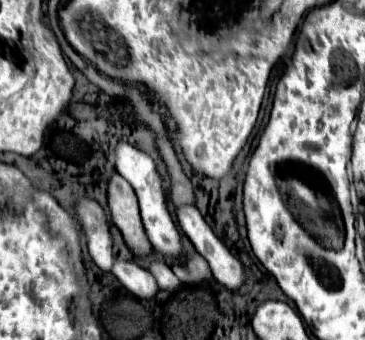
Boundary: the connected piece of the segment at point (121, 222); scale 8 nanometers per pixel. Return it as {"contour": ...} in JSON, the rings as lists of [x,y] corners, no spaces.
{"contour":[[[112,174],[108,180],[108,208],[114,226],[122,232],[126,244],[134,254],[150,254],[152,246],[144,234],[138,202],[132,186],[120,178],[120,174]]]}

